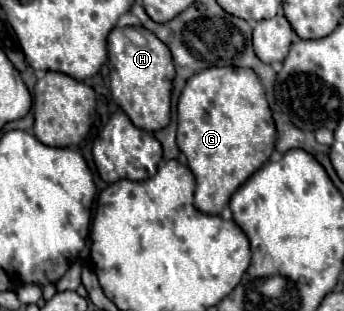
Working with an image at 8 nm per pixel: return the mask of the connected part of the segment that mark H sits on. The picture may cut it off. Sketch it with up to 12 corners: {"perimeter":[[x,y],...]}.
{"perimeter":[[141,26],[108,36],[111,98],[146,132],[170,122],[170,50]]}

